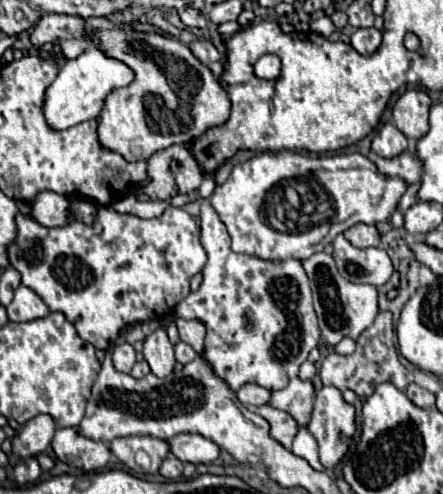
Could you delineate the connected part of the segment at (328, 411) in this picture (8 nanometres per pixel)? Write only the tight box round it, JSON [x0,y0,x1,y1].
[307,385,357,471]

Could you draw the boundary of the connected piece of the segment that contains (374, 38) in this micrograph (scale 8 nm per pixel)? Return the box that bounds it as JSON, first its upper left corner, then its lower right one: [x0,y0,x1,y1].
[351,27,381,55]

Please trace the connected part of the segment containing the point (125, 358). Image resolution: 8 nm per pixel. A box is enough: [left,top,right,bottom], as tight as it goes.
[111,343,135,373]

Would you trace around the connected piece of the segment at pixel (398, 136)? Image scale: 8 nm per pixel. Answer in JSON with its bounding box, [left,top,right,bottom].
[371,123,409,159]

